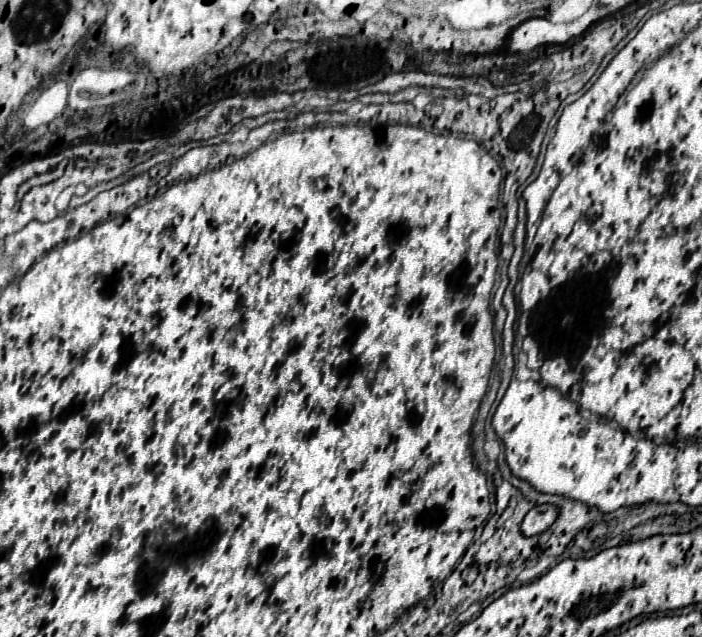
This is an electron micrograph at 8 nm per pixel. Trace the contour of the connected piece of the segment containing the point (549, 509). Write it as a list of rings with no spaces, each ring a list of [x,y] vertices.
[[[539,504],[533,510],[529,510],[529,514],[525,516],[523,524],[521,524],[521,532],[525,536],[535,536],[545,532],[559,516],[559,508],[553,504]]]

